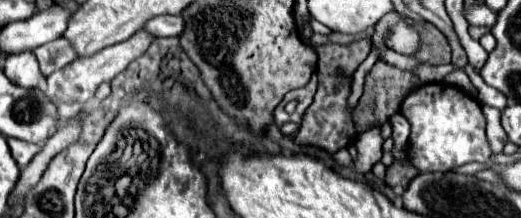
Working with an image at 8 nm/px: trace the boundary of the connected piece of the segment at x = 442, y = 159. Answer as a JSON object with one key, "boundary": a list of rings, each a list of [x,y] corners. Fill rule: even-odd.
{"boundary":[[[423,85],[419,87],[415,93],[407,95],[405,101],[401,103],[401,115],[407,117],[407,121],[411,123],[411,135],[409,135],[409,143],[411,143],[411,163],[419,169],[419,171],[449,171],[453,167],[471,163],[471,161],[479,161],[479,163],[489,163],[491,161],[491,149],[487,145],[487,135],[483,133],[483,111],[477,99],[473,99],[471,95],[467,95],[465,91],[461,91],[459,87],[453,85]]]}

